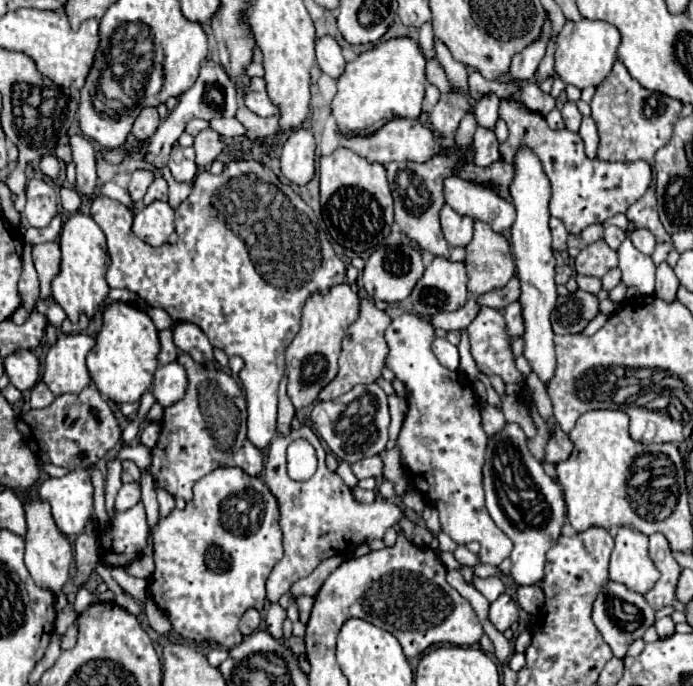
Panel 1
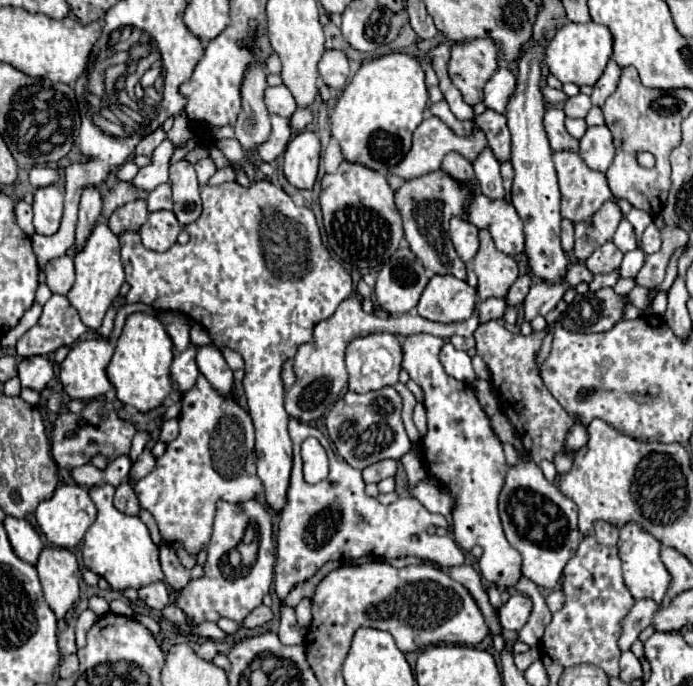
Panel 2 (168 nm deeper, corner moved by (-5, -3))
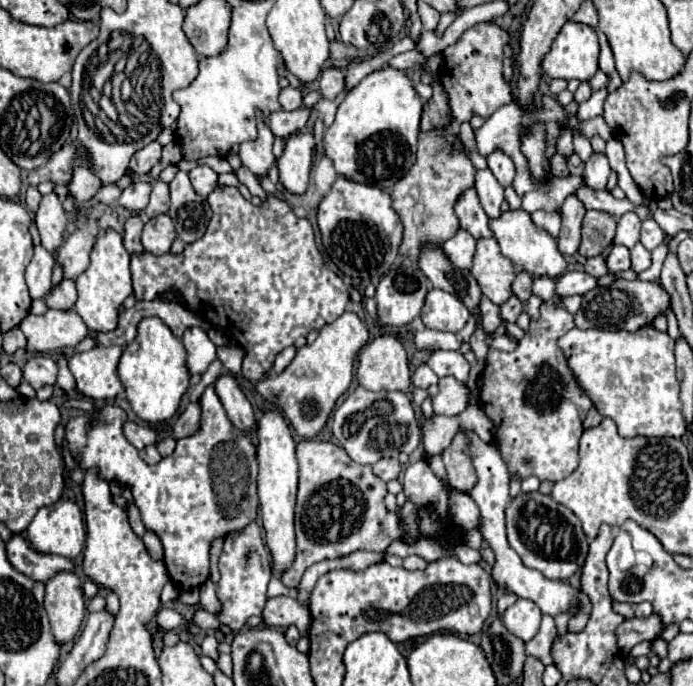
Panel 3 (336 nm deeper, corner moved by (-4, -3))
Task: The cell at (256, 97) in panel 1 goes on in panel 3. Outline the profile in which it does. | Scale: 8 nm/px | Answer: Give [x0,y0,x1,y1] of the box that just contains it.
[279,87,303,111]

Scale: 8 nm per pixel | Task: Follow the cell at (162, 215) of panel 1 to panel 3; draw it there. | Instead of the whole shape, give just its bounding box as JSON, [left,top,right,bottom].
[143,213,177,255]

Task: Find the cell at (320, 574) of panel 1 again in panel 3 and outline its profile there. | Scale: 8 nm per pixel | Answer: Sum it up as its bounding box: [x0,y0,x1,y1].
[263,597,311,635]

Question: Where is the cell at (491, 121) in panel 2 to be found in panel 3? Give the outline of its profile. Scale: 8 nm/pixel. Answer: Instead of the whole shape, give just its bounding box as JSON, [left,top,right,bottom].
[487,149,515,187]

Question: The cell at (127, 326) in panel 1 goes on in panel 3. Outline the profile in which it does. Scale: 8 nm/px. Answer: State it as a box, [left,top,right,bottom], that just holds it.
[117,317,189,423]

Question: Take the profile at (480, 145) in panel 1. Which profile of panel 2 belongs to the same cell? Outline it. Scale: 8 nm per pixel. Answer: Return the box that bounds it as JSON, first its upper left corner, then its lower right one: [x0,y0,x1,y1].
[472,147,506,199]

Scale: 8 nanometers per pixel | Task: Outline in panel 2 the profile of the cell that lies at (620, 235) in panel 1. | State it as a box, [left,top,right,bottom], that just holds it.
[614,219,638,253]

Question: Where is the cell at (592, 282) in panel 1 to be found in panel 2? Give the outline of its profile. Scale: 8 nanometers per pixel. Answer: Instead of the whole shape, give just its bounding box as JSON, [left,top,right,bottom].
[590,269,618,291]

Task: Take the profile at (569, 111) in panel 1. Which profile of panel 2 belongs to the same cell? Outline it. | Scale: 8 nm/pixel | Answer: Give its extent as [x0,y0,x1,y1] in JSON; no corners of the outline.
[564,93,592,119]

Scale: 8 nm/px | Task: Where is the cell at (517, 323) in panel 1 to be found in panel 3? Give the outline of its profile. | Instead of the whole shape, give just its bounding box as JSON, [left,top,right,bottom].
[555,271,597,299]

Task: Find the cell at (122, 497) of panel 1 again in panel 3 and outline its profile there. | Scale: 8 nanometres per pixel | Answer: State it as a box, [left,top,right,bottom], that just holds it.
[143,531,163,559]

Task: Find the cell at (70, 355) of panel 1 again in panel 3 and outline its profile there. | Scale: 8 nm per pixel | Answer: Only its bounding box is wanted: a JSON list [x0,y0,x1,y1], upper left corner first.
[69,347,123,399]

